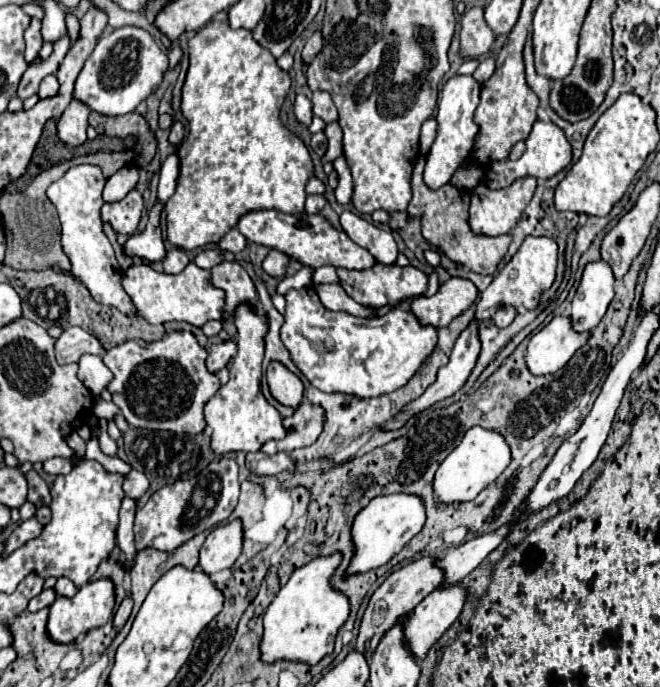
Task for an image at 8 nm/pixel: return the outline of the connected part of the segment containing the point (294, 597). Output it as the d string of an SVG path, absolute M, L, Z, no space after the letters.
M335 552L331 556L319 556L313 558L311 562L307 562L305 566L297 568L291 578L287 580L287 584L279 590L279 594L275 596L275 600L269 604L267 612L265 612L265 634L263 634L263 642L261 642L261 658L265 662L275 662L275 660L295 660L295 662L305 662L305 664L317 664L323 656L333 652L333 644L335 644L335 636L337 630L347 622L349 618L349 598L339 592L333 590L329 586L331 576L335 572L335 568L341 564L341 552Z

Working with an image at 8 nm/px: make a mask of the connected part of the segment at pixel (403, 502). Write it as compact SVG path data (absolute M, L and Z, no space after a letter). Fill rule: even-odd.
M389 494L389 496L377 496L369 502L367 508L355 516L355 524L351 528L353 544L355 544L355 556L347 568L347 574L359 574L369 572L373 568L379 568L387 564L413 536L421 532L425 524L425 500L417 494Z

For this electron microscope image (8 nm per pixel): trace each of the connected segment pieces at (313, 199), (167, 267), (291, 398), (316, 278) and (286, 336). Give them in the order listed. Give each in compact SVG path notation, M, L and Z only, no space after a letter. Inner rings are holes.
M307 196L307 204L305 204L305 212L307 214L317 214L317 212L321 212L323 210L323 206L325 206L325 198L323 196Z
M173 248L167 252L167 256L163 260L163 270L165 270L165 274L179 274L179 272L183 272L183 268L187 264L189 264L187 254L179 248Z
M271 362L267 368L267 384L271 390L271 396L283 404L283 406L291 406L297 408L303 400L303 382L289 372L283 364L279 362Z
M331 266L317 268L317 270L313 272L313 282L315 282L315 284L337 284L337 282L339 282L337 270L331 268Z
M315 288L289 290L281 340L301 374L321 392L373 398L405 386L437 346L437 330L419 324L411 312L393 308L377 320L327 310Z

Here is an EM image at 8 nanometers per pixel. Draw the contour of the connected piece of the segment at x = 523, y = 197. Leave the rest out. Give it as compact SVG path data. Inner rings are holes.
M531 176L519 178L519 180L515 180L515 184L501 188L501 190L489 190L483 184L477 186L471 192L471 210L469 210L469 226L471 226L473 234L479 234L479 236L509 234L513 230L513 226L517 224L517 220L521 218L525 206L531 202L535 186L537 186L537 182Z

